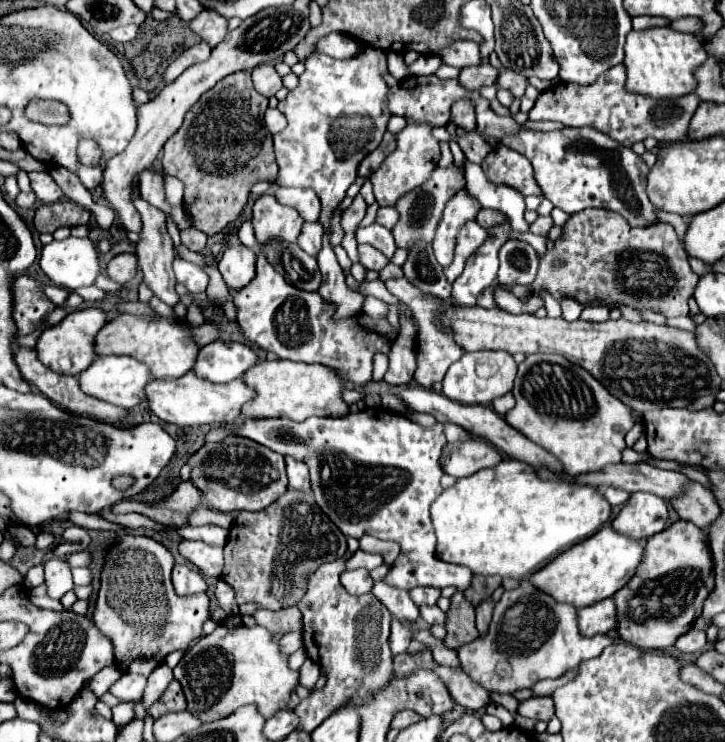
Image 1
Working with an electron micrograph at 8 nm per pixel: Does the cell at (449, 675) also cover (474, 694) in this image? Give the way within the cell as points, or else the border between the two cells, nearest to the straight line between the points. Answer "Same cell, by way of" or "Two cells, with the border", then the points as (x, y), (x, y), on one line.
Same cell, by way of (464, 680)

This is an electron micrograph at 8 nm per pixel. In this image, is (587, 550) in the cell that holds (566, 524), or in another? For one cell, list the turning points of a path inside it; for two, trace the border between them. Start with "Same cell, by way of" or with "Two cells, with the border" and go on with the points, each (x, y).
Two cells, with the border (528, 577), (537, 570), (540, 570), (545, 564), (548, 564), (551, 558), (555, 558), (555, 556), (558, 556), (566, 549), (585, 541), (608, 523)

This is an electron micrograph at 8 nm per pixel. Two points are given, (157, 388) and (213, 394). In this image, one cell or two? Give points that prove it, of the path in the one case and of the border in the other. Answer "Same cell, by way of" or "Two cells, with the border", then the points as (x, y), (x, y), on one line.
Same cell, by way of (183, 400)

